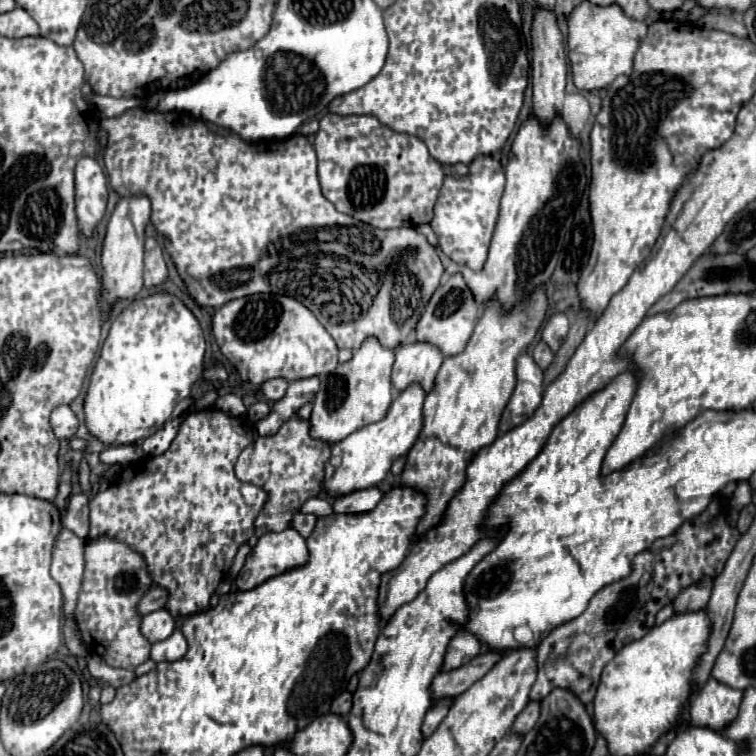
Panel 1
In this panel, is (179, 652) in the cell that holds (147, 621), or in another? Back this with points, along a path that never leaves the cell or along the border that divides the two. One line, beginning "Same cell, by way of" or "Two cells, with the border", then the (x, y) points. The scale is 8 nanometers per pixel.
Two cells, with the border (152, 645), (155, 642), (160, 642), (161, 640), (165, 640), (165, 638), (171, 636), (171, 634), (173, 634), (173, 632), (178, 627)

